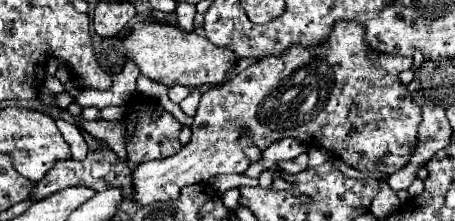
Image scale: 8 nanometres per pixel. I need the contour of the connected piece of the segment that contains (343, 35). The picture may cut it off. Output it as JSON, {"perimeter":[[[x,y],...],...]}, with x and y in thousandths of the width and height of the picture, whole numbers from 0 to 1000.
{"perimeter":[[[743,100],[725,154],[721,199],[703,199],[695,217],[637,217],[624,253],[580,262],[563,290],[532,317],[514,362],[492,389],[448,407],[440,443],[440,480],[426,516],[422,552],[422,624],[400,679],[360,724],[334,724],[325,742],[308,742],[295,787],[295,860],[299,914],[334,923],[360,905],[387,905],[396,887],[396,851],[404,833],[457,824],[479,787],[527,787],[545,760],[545,715],[532,697],[523,661],[523,615],[536,579],[549,588],[558,652],[585,679],[593,652],[620,624],[651,624],[668,661],[695,661],[716,679],[721,697],[752,715],[756,742],[796,769],[796,778],[835,778],[862,787],[879,769],[901,706],[901,679],[919,638],[919,566],[927,543],[919,471],[905,471],[905,434],[897,434],[892,389],[879,371],[875,335],[905,299],[905,262],[884,253],[822,253],[800,199],[800,118],[787,100]]]}

